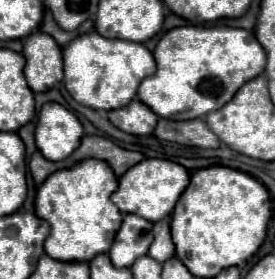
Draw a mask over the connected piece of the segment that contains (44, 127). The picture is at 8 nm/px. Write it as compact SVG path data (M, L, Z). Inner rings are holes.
M44 103L35 128L35 143L50 161L66 159L76 147L84 127L78 117L60 103Z

